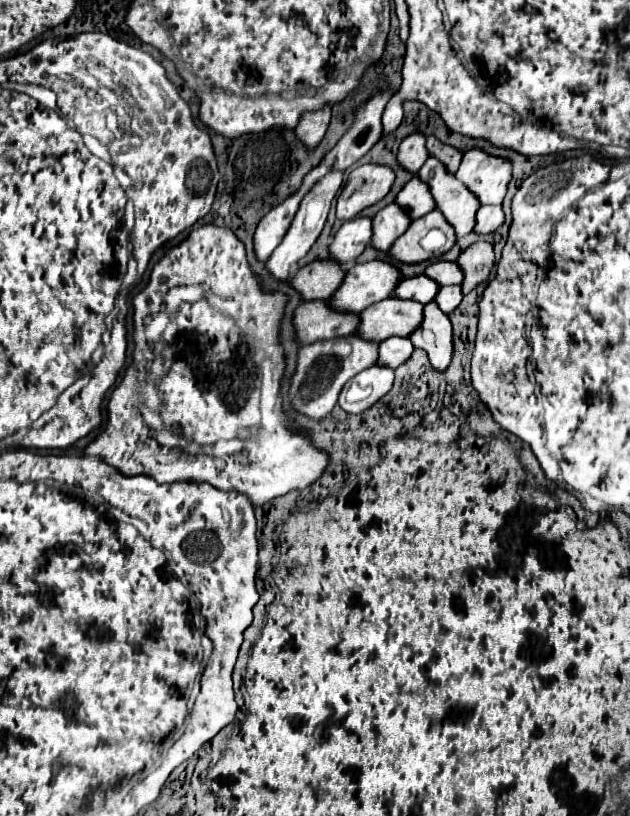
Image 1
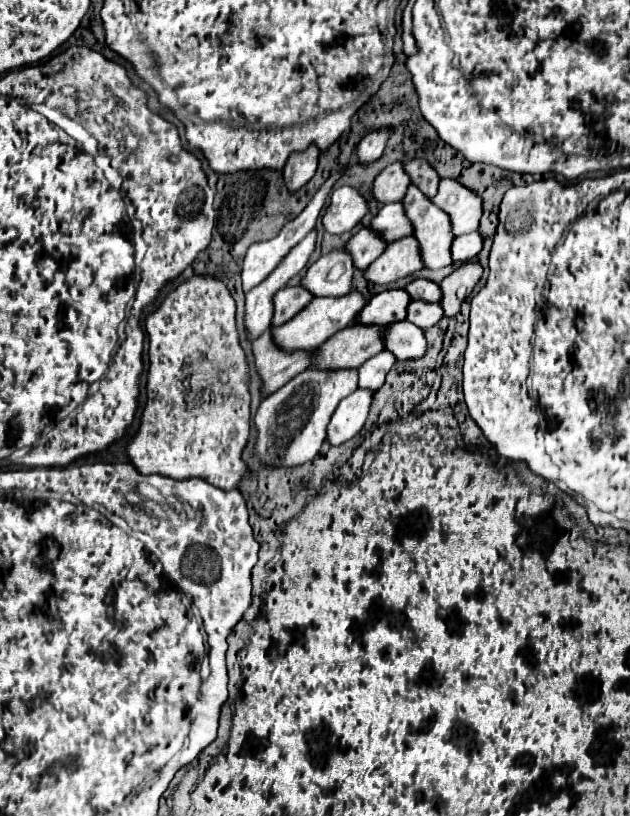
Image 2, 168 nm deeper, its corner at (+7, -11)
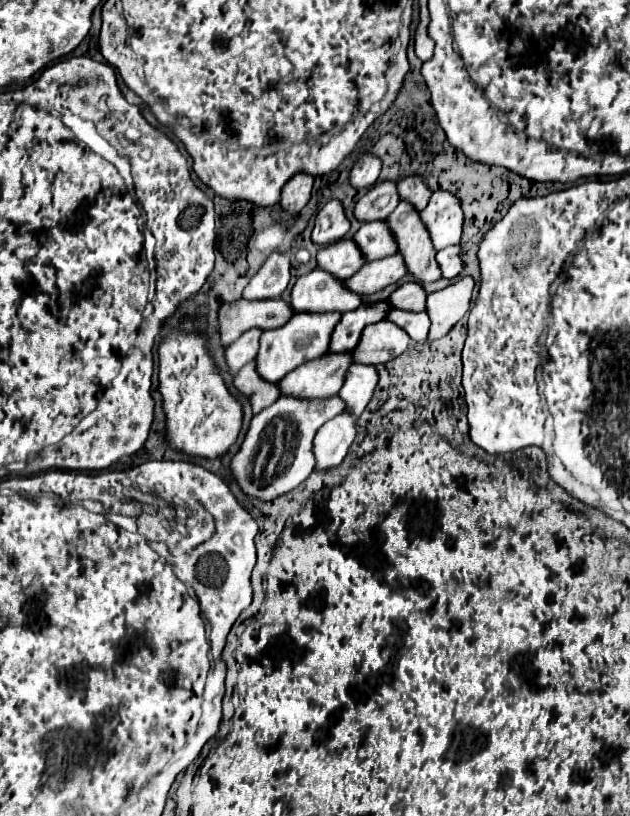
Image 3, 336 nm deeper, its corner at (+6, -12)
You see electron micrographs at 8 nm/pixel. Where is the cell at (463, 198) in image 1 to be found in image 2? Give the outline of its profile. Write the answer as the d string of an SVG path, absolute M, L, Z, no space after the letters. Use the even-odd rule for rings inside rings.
M408 186L402 206L406 208L406 216L414 226L414 238L418 238L424 268L438 270L450 266L450 246L454 238L450 232L450 218L416 186Z

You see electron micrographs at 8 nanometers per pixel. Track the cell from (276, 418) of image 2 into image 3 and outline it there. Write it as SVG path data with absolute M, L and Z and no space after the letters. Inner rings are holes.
M281 395L273 405L251 419L249 431L239 453L231 461L231 473L247 495L271 501L297 485L301 485L315 467L313 439L323 423L343 411L343 399L333 395L329 399L299 399Z

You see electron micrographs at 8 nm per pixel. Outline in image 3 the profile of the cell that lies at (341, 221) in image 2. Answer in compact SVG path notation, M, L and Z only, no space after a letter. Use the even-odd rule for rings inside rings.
M331 199L317 213L317 217L315 217L315 229L313 229L311 239L317 245L333 243L333 241L343 239L347 235L349 227L351 227L351 223L349 223L349 219L345 215L343 203L339 199Z

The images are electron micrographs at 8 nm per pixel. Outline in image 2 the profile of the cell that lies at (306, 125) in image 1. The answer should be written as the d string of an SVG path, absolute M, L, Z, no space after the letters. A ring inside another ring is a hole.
M310 146L304 152L292 154L284 168L286 188L290 192L298 192L302 186L306 186L312 180L316 166L318 166L318 148L316 146Z

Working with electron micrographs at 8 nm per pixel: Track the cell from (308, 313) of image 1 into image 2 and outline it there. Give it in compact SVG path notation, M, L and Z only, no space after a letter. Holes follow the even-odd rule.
M266 330L258 340L252 342L252 354L254 354L256 372L262 380L262 386L260 386L262 398L280 390L280 386L284 386L296 374L306 370L310 362L310 352L288 354L276 348L272 342L270 330Z

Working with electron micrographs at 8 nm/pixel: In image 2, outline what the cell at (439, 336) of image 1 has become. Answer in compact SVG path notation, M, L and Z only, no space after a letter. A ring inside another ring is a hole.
M408 320L390 324L386 328L382 342L386 342L386 350L392 352L398 360L420 358L426 352L424 332L418 326L410 324Z

